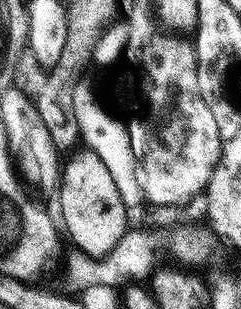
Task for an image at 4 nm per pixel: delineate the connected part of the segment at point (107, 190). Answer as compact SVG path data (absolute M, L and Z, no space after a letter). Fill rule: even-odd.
M91 150L73 151L62 164L59 175L58 193L60 192L60 216L62 228L68 231L79 251L91 256L103 256L120 241L125 232L129 231L128 208L126 198L114 186L114 178L110 178L110 170L106 170L102 158Z

